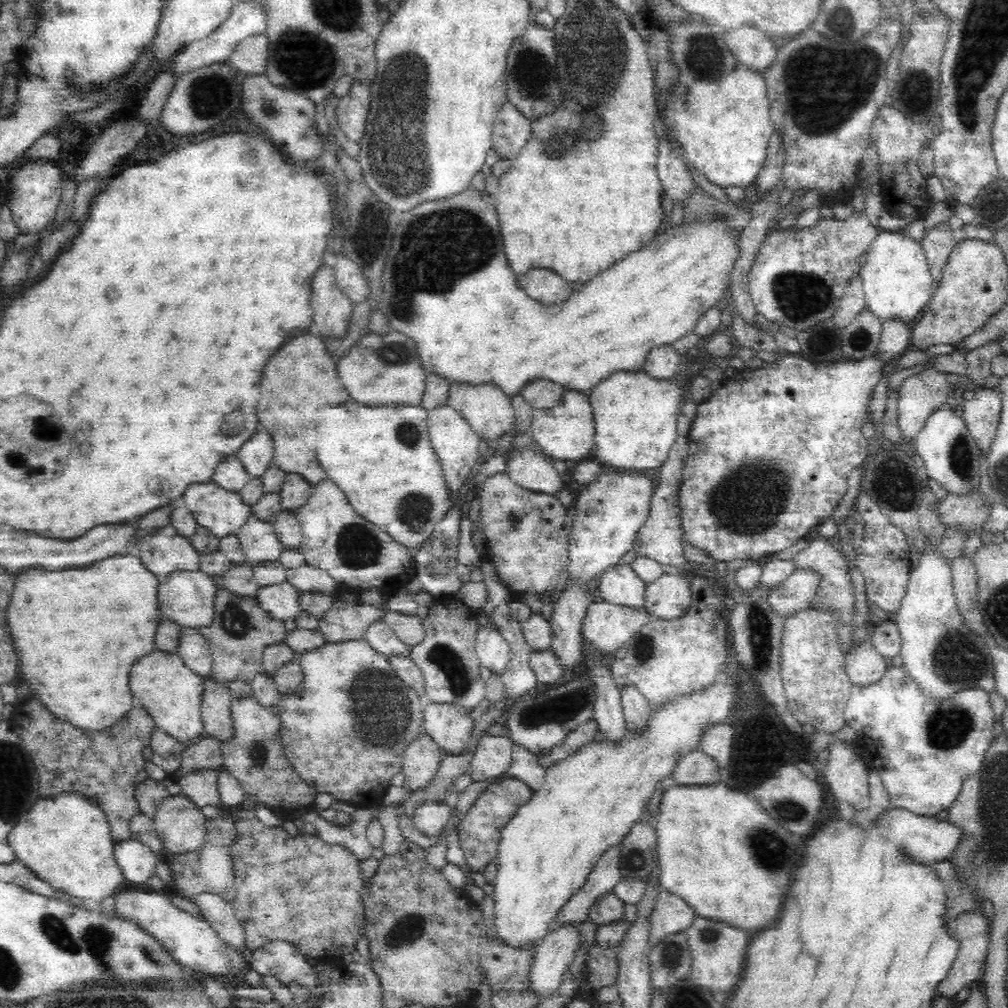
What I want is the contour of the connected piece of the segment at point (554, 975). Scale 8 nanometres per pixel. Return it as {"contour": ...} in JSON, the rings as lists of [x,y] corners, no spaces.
{"contour":[[[566,920],[553,927],[541,942],[531,966],[532,985],[552,992],[562,983],[564,972],[576,962],[578,948],[582,946],[582,920]]]}

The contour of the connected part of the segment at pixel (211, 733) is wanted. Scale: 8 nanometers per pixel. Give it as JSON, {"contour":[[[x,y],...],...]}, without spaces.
{"contour":[[[212,679],[204,681],[200,712],[202,736],[214,738],[218,745],[233,739],[233,724],[230,718],[230,696],[227,687],[216,685]]]}

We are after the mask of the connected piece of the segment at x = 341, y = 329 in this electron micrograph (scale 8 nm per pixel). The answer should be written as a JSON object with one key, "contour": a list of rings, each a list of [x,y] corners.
{"contour":[[[322,266],[314,277],[312,289],[313,322],[320,337],[344,339],[349,332],[354,304],[336,282],[333,267]]]}

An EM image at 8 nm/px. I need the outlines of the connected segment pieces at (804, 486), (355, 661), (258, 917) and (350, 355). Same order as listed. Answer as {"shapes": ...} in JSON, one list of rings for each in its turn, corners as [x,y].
{"shapes":[[[[782,353],[782,358],[773,362],[764,361],[764,366],[744,368],[742,366],[730,367],[723,374],[724,381],[718,386],[708,400],[696,404],[694,420],[691,422],[690,432],[686,436],[687,456],[683,457],[682,473],[679,486],[676,489],[676,507],[679,512],[679,524],[682,540],[690,543],[694,548],[704,550],[716,562],[732,562],[733,560],[750,559],[762,562],[762,558],[776,554],[785,548],[796,544],[800,539],[807,539],[808,534],[815,533],[816,528],[824,519],[832,517],[838,502],[850,494],[848,478],[854,470],[863,468],[871,456],[868,452],[868,441],[860,431],[861,425],[869,419],[868,400],[872,387],[882,375],[880,365],[866,357],[859,361],[836,360],[833,363],[812,362],[799,355]]],[[[364,639],[356,642],[324,643],[314,650],[304,651],[298,656],[302,678],[290,692],[279,693],[274,706],[274,714],[278,717],[278,731],[280,744],[289,768],[292,772],[316,793],[330,794],[332,800],[342,801],[342,804],[351,804],[358,809],[371,809],[375,805],[382,805],[382,799],[386,796],[390,779],[399,772],[400,762],[404,749],[419,740],[421,733],[422,714],[425,702],[421,694],[414,687],[407,685],[398,678],[388,666],[382,653],[376,652]]],[[[235,807],[230,810],[230,819],[234,825],[234,838],[230,840],[227,845],[227,854],[230,855],[232,866],[232,882],[235,884],[235,894],[228,899],[233,908],[236,919],[242,927],[244,941],[243,948],[249,953],[253,953],[257,949],[262,949],[268,944],[272,943],[286,943],[290,944],[303,958],[304,961],[315,966],[318,964],[330,965],[332,960],[340,958],[346,952],[355,952],[354,942],[359,933],[363,933],[364,926],[364,911],[363,898],[361,895],[361,887],[364,886],[362,881],[362,874],[359,869],[358,859],[351,855],[350,852],[345,851],[340,845],[328,844],[324,842],[317,834],[305,835],[298,834],[291,836],[282,828],[282,825],[272,826],[272,824],[264,824],[253,810],[246,810],[244,808]]],[[[391,330],[382,335],[367,332],[360,336],[336,360],[336,372],[338,372],[338,380],[348,390],[350,398],[362,406],[378,408],[420,405],[425,375],[418,367],[414,343],[396,331]]]]}

